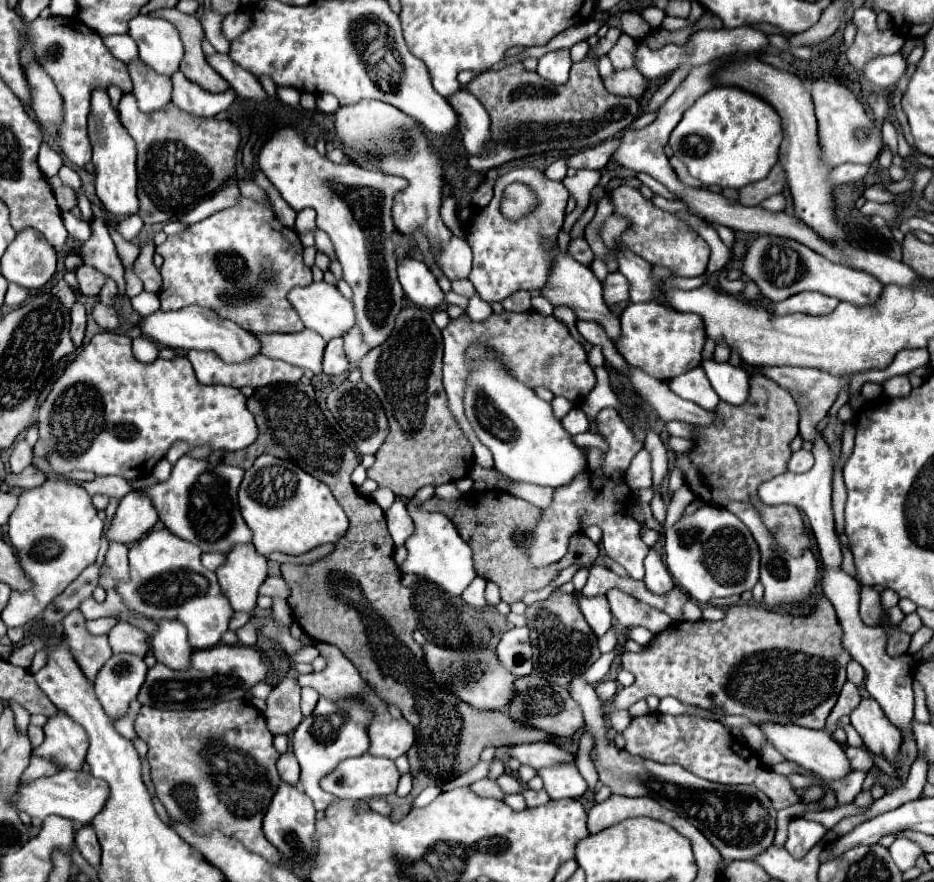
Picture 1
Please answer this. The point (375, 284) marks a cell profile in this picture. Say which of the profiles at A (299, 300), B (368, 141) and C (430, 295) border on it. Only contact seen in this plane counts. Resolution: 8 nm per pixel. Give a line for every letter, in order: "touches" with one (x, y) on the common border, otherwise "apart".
A: touches (354, 312)
B: touches (395, 192)
C: touches (398, 280)

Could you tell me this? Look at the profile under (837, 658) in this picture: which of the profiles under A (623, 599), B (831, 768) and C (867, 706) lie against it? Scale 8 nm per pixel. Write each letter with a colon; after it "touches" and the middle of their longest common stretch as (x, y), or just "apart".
A: touches (665, 628)
B: touches (793, 725)
C: apart

